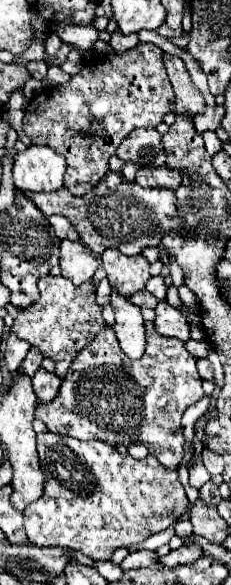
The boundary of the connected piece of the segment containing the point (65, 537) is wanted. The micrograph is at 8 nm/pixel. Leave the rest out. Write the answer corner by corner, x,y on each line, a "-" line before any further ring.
56,433
38,435
40,467
44,471
44,495
24,509
24,529
30,543
38,547
70,547
90,559
110,559
118,547
140,543
154,533
168,529
188,507
186,491
178,481
178,471
164,469
152,455
138,461
120,457
116,447
102,441
78,441

